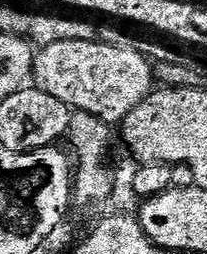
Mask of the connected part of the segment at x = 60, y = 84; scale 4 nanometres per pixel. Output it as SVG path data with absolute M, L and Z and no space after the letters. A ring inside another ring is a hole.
M76 39L47 43L35 54L33 82L39 91L57 97L77 112L119 124L154 87L151 60L126 46Z

